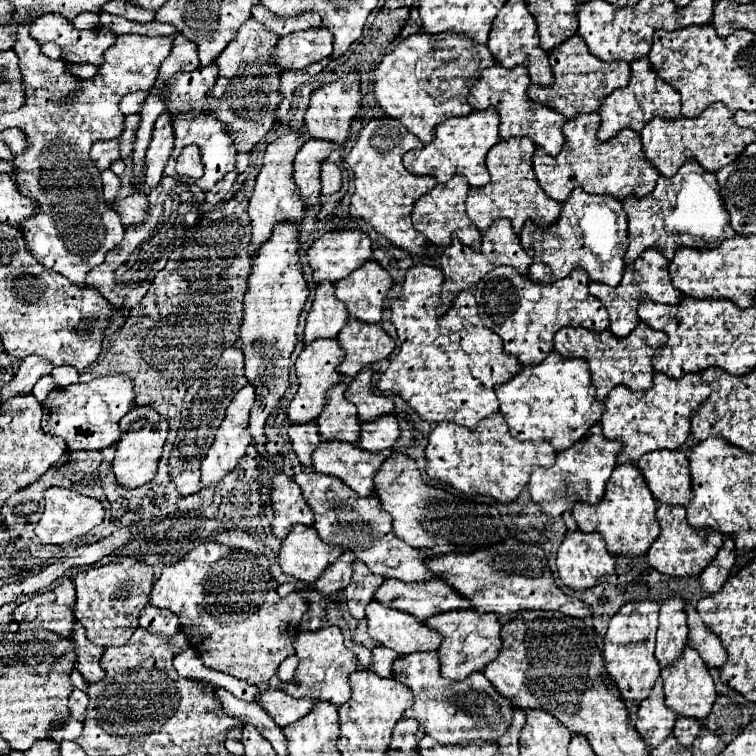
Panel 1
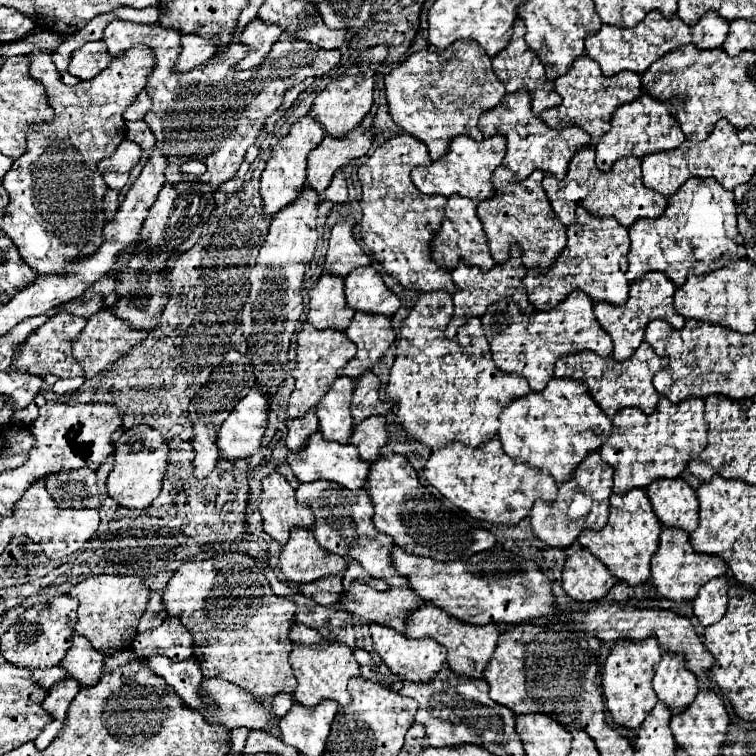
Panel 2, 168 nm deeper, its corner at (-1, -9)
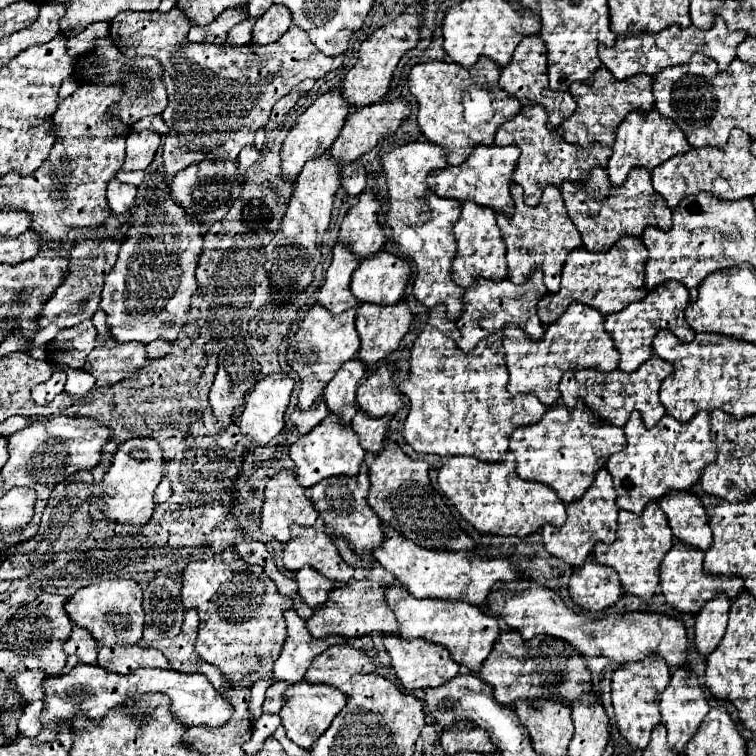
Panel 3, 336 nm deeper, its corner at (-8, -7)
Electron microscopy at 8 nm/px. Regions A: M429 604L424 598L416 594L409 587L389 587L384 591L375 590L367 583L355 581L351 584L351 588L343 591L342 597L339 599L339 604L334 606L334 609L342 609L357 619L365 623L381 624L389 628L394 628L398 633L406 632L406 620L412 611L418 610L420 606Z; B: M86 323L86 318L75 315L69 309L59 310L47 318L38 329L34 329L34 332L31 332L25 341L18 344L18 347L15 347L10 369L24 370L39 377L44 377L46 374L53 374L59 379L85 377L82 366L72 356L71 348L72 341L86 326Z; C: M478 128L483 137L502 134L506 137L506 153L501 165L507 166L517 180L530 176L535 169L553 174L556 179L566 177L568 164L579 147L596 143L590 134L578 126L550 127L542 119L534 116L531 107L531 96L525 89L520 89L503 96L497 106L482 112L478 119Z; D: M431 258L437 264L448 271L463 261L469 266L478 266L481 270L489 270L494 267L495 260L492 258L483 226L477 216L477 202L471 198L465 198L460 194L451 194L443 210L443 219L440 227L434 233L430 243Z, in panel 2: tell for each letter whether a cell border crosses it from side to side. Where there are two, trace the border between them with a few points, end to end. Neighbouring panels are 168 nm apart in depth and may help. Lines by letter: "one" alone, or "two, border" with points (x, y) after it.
A: one
B: one
C: one
D: one

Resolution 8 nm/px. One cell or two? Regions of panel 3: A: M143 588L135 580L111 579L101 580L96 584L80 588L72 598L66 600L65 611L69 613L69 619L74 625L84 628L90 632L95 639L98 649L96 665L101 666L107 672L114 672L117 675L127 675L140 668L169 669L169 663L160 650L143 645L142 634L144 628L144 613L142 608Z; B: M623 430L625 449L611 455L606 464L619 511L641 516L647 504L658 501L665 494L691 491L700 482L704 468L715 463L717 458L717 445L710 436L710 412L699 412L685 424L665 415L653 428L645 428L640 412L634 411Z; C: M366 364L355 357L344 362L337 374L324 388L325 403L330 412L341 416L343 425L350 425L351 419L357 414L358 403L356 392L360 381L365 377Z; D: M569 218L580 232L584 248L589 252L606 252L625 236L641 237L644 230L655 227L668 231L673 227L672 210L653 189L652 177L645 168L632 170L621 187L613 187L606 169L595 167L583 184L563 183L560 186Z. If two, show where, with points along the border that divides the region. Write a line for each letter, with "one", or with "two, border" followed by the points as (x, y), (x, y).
A: two, border (140, 643), (115, 643), (100, 647)
B: one
C: one
D: one

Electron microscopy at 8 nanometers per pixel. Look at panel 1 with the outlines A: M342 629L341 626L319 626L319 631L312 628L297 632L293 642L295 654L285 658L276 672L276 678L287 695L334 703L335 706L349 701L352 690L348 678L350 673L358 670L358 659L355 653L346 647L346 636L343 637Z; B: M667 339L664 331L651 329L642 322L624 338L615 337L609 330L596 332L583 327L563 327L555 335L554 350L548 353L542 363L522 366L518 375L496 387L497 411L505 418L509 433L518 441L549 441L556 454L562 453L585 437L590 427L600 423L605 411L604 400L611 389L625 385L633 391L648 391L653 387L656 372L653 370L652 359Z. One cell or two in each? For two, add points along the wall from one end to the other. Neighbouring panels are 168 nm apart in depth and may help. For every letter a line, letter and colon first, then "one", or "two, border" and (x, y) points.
A: two, border (295, 654), (298, 662), (293, 676), (289, 682), (282, 684)
B: two, border (553, 350), (564, 357), (582, 358), (586, 362), (596, 398), (603, 402)

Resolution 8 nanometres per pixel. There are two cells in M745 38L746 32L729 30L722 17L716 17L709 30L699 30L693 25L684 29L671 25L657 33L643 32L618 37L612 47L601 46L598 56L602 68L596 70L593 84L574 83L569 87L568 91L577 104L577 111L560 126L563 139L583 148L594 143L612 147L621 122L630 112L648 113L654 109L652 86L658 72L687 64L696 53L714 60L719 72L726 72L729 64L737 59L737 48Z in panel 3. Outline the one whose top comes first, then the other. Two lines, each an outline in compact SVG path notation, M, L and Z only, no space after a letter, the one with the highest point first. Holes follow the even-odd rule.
M716 17L709 30L699 30L693 25L684 29L671 25L657 33L643 32L618 37L614 46L601 46L598 56L602 67L607 68L617 80L628 80L632 76L641 74L655 77L665 68L687 64L696 53L714 60L719 72L726 72L729 64L737 59L737 48L745 38L747 38L746 32L729 30L722 17Z
M602 67L596 70L593 84L571 84L568 91L577 104L577 111L560 126L563 139L569 144L583 148L594 143L612 147L621 122L630 112L648 113L654 109L653 82L654 77L647 74L632 76L628 80L617 80L607 68Z

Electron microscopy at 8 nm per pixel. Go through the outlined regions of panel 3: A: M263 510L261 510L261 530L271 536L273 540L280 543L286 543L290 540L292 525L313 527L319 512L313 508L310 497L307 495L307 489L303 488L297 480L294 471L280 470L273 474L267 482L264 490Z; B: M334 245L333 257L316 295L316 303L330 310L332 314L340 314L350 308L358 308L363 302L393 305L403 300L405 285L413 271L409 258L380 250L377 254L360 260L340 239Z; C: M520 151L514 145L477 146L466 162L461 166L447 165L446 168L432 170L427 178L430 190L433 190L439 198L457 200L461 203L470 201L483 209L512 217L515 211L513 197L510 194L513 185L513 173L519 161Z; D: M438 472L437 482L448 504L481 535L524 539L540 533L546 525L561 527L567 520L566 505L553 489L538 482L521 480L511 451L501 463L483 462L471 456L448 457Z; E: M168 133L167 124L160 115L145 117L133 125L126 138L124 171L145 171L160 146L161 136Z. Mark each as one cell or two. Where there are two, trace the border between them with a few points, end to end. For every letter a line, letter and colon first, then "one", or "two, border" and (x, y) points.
A: one
B: two, border (361, 260), (351, 274), (349, 287), (350, 291), (362, 302)
C: one
D: one
E: two, border (132, 130), (152, 129), (162, 134)

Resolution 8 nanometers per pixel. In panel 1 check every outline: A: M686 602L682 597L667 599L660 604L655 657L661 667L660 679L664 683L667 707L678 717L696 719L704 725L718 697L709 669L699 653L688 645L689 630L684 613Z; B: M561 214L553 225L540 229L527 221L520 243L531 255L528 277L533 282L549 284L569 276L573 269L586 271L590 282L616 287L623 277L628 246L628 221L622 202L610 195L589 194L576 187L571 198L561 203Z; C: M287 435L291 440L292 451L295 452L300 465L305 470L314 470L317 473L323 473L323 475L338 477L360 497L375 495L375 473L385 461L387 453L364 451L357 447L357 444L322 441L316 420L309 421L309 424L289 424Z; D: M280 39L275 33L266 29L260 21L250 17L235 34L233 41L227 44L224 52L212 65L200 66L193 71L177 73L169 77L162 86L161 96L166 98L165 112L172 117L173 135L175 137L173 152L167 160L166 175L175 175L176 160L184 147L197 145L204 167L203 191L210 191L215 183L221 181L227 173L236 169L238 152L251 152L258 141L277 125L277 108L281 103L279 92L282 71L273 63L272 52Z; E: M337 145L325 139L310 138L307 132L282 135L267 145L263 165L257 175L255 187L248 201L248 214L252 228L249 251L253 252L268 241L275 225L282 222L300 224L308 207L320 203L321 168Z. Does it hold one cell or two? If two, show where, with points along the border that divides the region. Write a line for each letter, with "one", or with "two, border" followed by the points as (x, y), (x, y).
A: two, border (687, 643), (677, 660), (662, 670)
B: one
C: two, border (322, 441), (312, 451), (312, 469)
D: two, border (216, 62), (217, 78), (207, 94), (211, 106), (209, 111), (228, 129), (238, 151)
E: two, border (310, 138), (296, 152), (292, 173), (293, 182), (306, 208)

